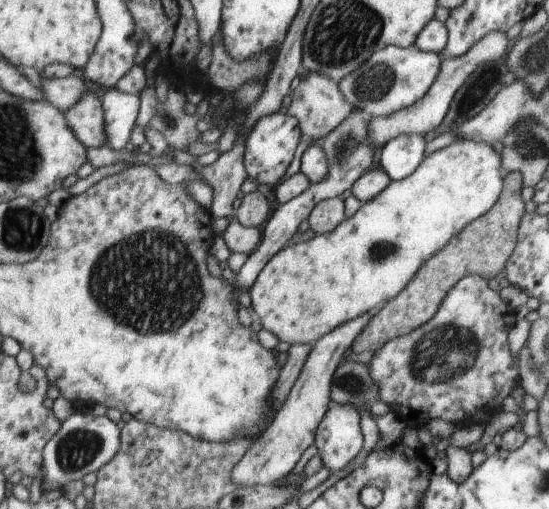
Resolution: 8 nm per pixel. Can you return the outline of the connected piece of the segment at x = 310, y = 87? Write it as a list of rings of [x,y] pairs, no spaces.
[[[308,72],[307,76],[299,79],[287,99],[288,114],[298,120],[303,138],[319,140],[325,138],[331,130],[353,114],[353,106],[343,98],[339,85],[332,78],[323,74]]]

